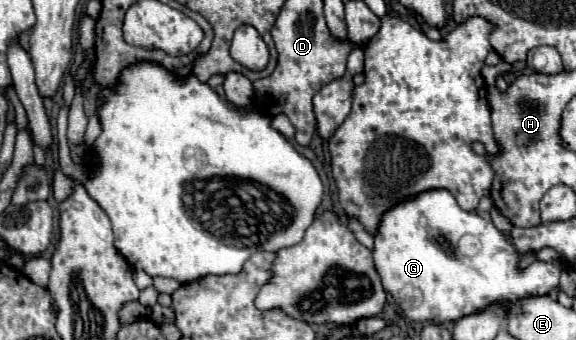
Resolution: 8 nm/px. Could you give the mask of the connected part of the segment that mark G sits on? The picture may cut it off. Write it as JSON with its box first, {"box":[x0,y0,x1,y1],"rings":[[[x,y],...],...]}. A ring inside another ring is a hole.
{"box":[372,190,560,322],"rings":[[[426,190],[386,210],[374,234],[372,258],[384,290],[394,296],[396,304],[410,320],[420,322],[456,322],[494,302],[516,302],[524,296],[550,294],[558,288],[560,280],[558,264],[536,262],[518,270],[518,252],[506,236],[502,236],[490,220],[484,220],[476,212],[462,210],[448,190]]]}

